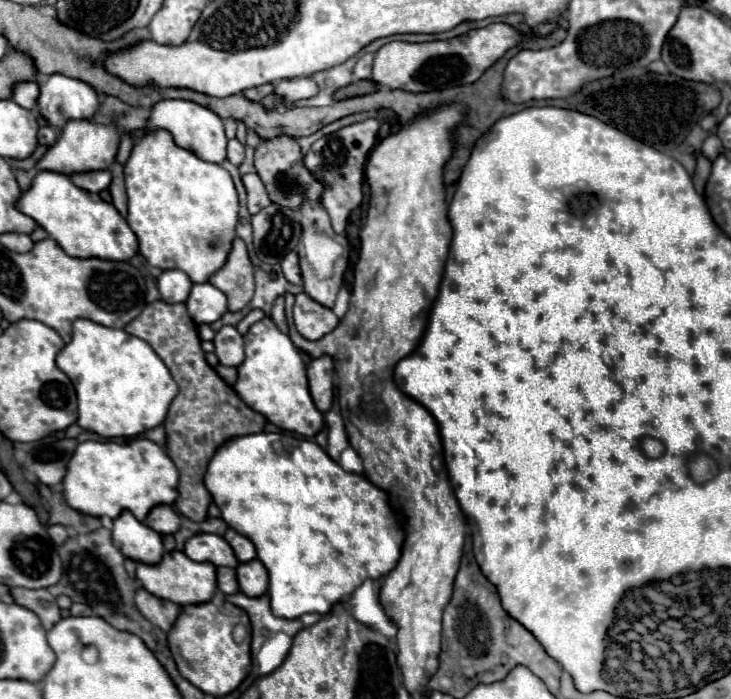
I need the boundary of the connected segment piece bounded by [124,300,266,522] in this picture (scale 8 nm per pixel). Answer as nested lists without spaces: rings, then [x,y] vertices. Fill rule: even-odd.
[[[156,300],[148,304],[142,310],[142,314],[136,320],[132,320],[124,330],[132,336],[146,340],[154,348],[154,352],[168,366],[172,378],[180,388],[164,420],[166,454],[180,472],[176,508],[186,518],[202,522],[206,518],[208,504],[212,502],[202,480],[212,454],[220,444],[224,444],[234,436],[262,432],[266,418],[248,408],[240,400],[240,396],[208,366],[206,352],[200,346],[198,328],[194,320],[188,316],[186,304],[166,304],[162,300]]]

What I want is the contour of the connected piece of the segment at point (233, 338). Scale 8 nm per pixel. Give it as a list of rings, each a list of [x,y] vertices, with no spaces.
[[[222,326],[214,336],[216,356],[224,366],[238,366],[244,360],[244,340],[234,326]]]

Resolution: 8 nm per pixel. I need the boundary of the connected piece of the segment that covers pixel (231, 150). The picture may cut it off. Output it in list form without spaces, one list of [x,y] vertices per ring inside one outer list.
[[[236,138],[228,140],[228,160],[236,166],[244,162],[244,144],[240,144]]]

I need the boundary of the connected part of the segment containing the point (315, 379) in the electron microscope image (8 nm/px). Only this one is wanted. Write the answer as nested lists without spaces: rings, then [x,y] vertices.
[[[330,356],[316,358],[308,364],[308,384],[310,384],[310,394],[320,412],[326,412],[332,406],[332,396],[334,396],[334,366]]]

